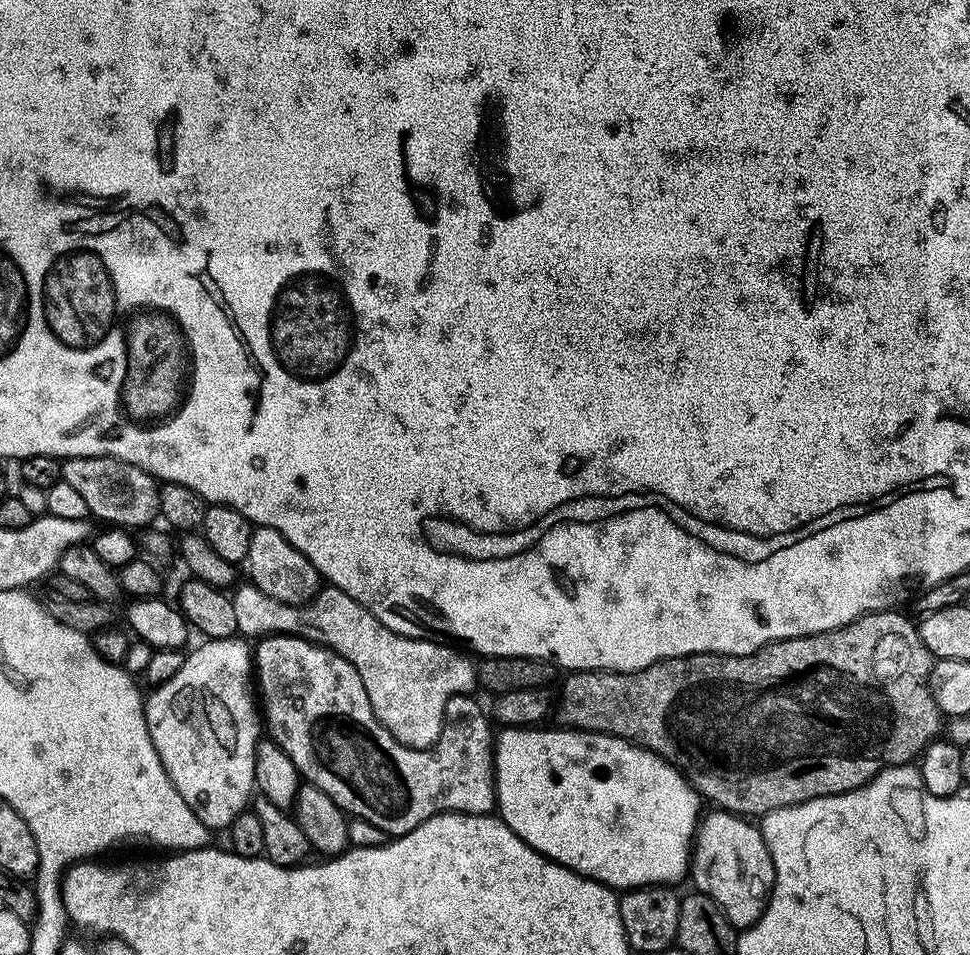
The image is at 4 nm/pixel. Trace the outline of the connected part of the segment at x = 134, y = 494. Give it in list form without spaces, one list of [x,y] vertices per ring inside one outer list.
[[[69,456],[61,463],[60,479],[70,482],[70,486],[86,501],[89,513],[93,517],[104,520],[105,525],[129,530],[144,530],[148,524],[160,515],[160,484],[155,476],[151,476],[146,470],[134,466],[125,460],[119,460],[113,456]]]

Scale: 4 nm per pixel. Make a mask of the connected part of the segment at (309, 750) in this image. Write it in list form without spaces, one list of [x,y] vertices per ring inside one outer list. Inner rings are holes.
[[[265,636],[263,639],[259,641],[260,645],[255,645],[254,648],[254,680],[255,683],[258,685],[258,692],[264,695],[264,704],[262,700],[262,716],[263,719],[266,721],[266,728],[270,731],[271,739],[275,740],[277,744],[280,745],[280,749],[285,752],[286,755],[290,758],[290,762],[294,762],[294,766],[296,769],[300,771],[301,777],[307,783],[312,784],[318,790],[322,790],[326,795],[330,797],[334,801],[334,803],[347,814],[349,817],[358,819],[358,820],[365,820],[366,822],[374,822],[374,826],[378,826],[383,830],[383,832],[388,833],[389,837],[395,838],[398,836],[405,836],[407,832],[410,830],[414,830],[419,826],[422,822],[426,822],[431,816],[435,816],[442,812],[466,812],[469,816],[482,816],[488,813],[491,813],[493,809],[496,807],[496,774],[494,771],[494,731],[492,732],[493,725],[490,723],[488,725],[488,720],[484,717],[484,712],[480,709],[480,704],[473,698],[471,695],[466,696],[455,696],[454,698],[450,698],[448,700],[448,705],[444,707],[444,729],[442,730],[442,734],[438,738],[438,742],[432,745],[431,748],[408,748],[404,744],[400,744],[397,742],[396,739],[392,737],[390,734],[390,730],[386,730],[381,724],[378,722],[378,718],[372,713],[372,707],[370,706],[370,698],[366,698],[366,686],[362,686],[362,678],[358,674],[358,670],[355,666],[353,666],[350,662],[346,662],[346,658],[342,658],[337,654],[337,652],[333,652],[331,648],[326,648],[318,644],[312,643],[310,640],[304,640],[300,636]]]

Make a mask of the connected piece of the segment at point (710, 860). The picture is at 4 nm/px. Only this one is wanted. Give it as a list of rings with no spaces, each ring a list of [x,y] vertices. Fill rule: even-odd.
[[[712,810],[699,821],[692,845],[689,877],[697,891],[718,902],[737,930],[749,928],[765,912],[774,882],[774,864],[764,835],[751,819]]]

